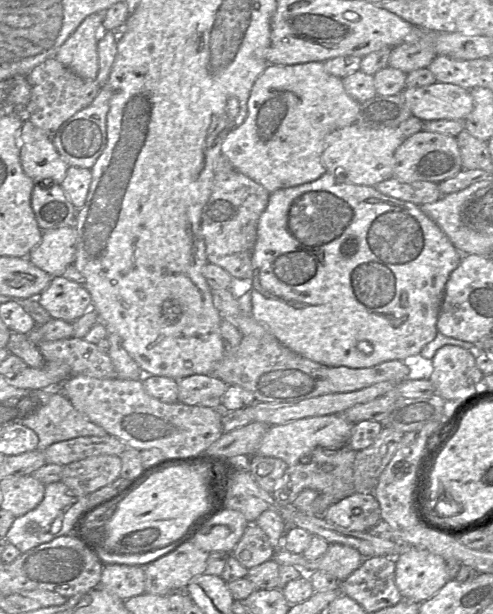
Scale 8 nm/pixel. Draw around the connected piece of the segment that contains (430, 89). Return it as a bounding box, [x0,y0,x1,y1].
[402,84,473,121]

